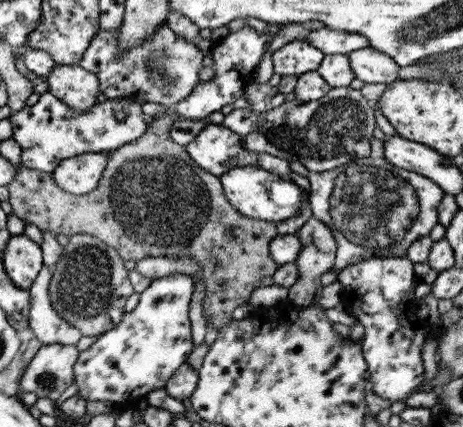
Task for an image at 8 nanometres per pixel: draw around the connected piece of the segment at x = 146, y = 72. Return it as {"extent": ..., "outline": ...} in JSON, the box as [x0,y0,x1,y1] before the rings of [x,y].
{"extent":[79,22,207,109],"outline":[[[166,22],[124,54],[120,54],[117,36],[119,27],[111,29],[111,32],[99,29],[79,64],[96,76],[99,92],[107,99],[123,98],[140,104],[155,102],[172,109],[174,104],[181,102],[195,88],[199,81],[197,72],[207,61],[197,45],[175,35]]]}

